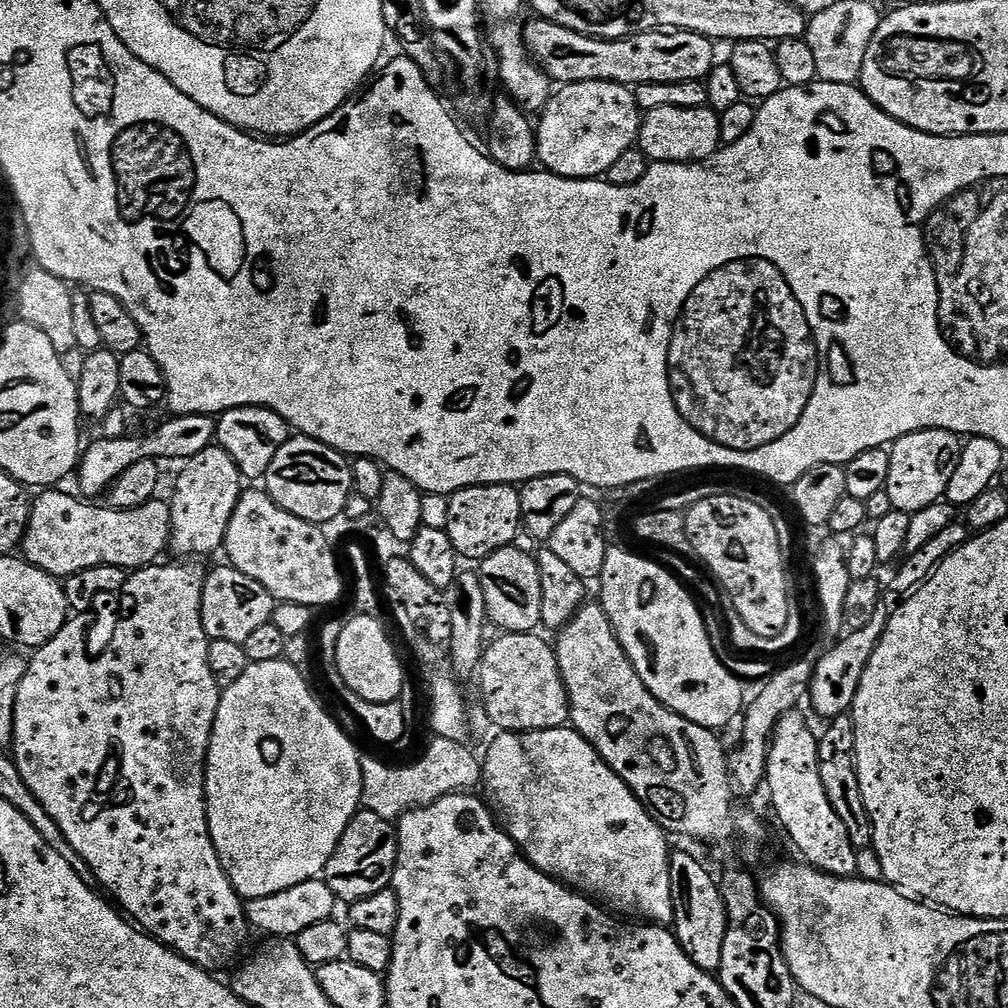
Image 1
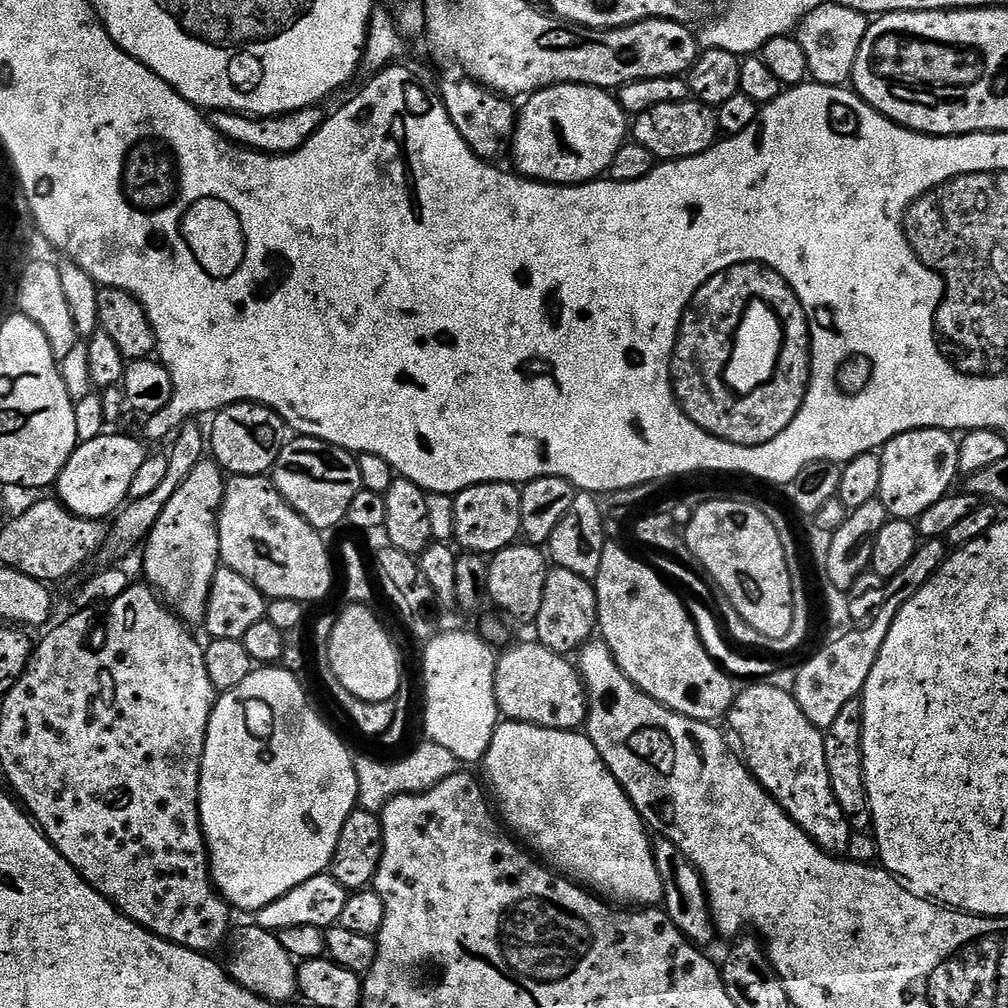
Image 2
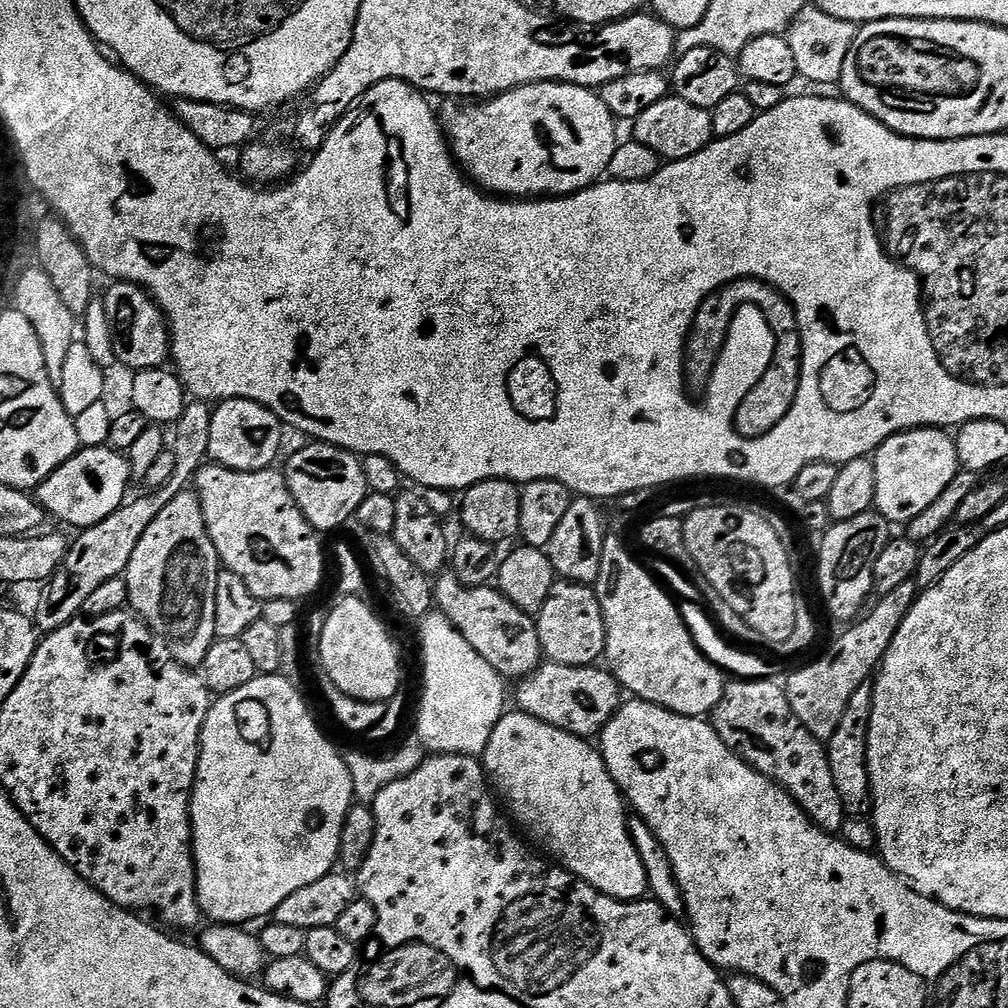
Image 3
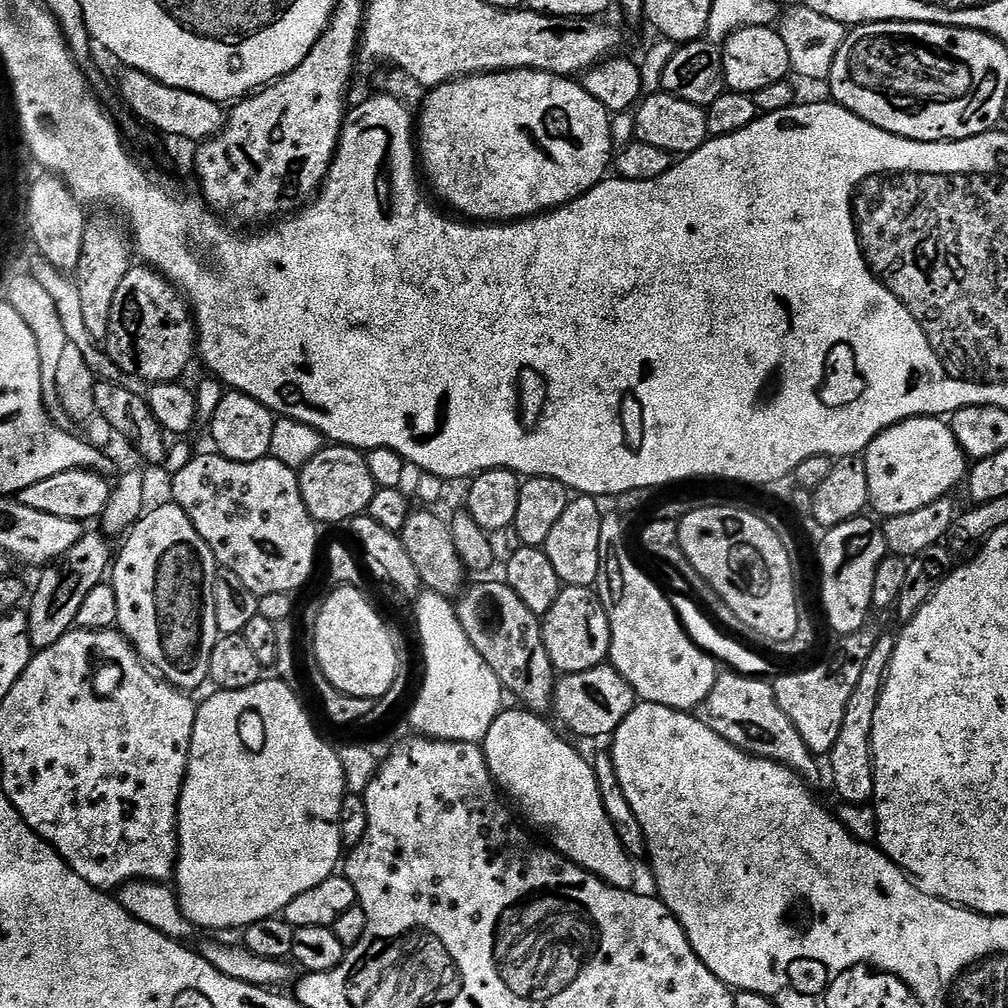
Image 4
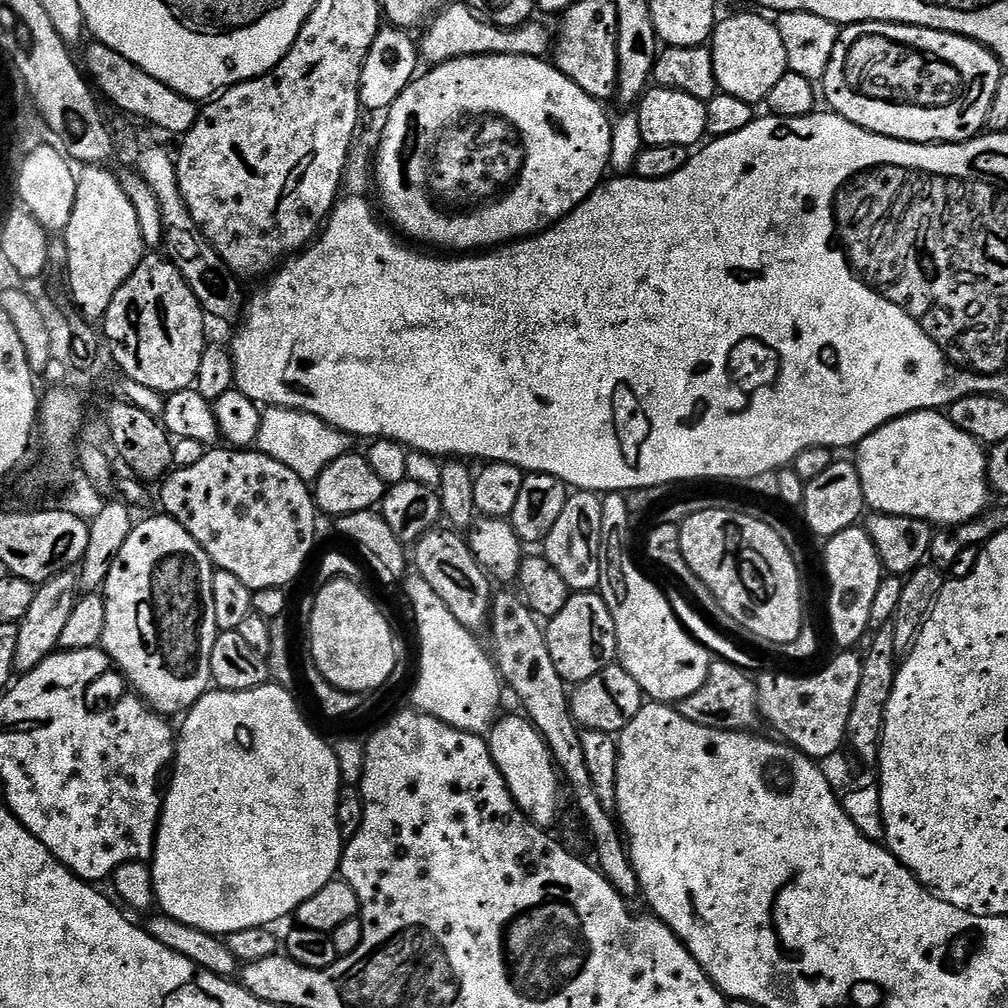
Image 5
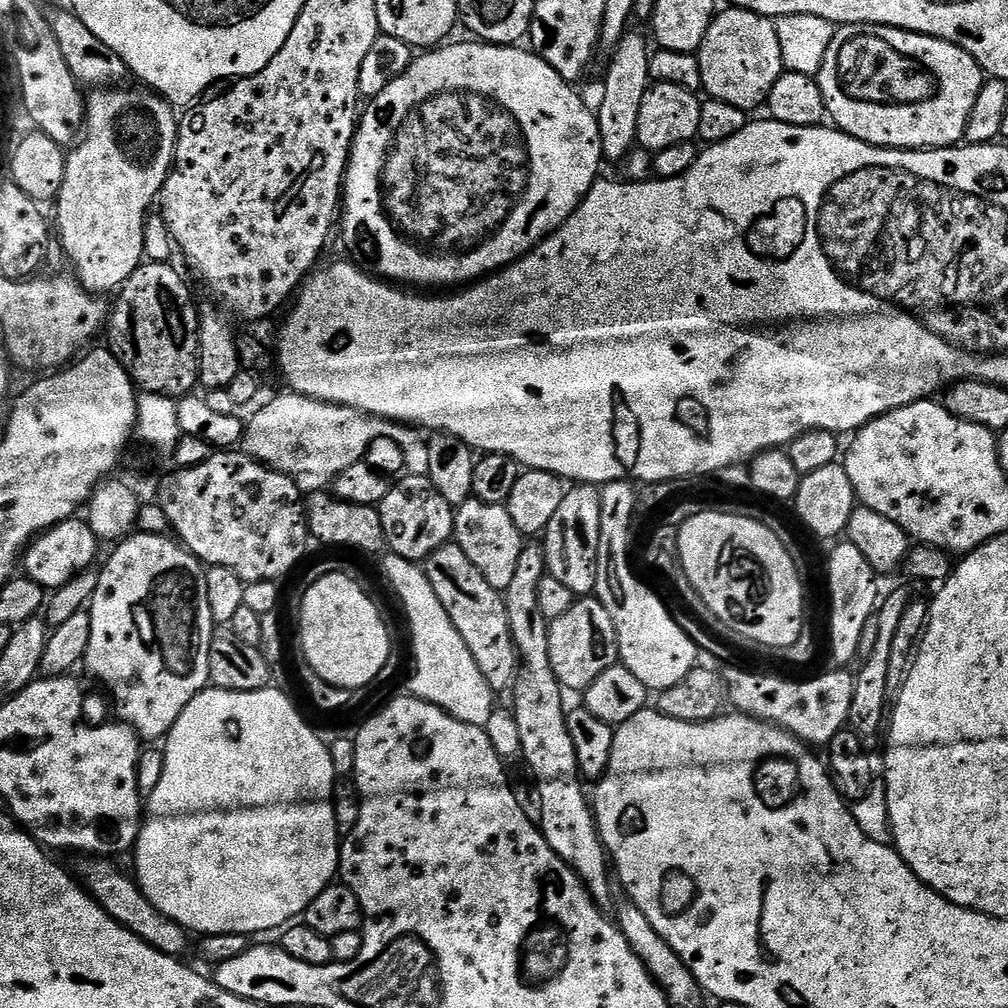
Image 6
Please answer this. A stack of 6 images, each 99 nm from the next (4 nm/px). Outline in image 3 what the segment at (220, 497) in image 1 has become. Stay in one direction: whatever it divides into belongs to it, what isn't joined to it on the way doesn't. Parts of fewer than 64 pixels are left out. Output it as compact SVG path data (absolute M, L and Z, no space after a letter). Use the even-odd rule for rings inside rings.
M185 490L165 506L154 522L150 522L146 534L142 534L138 546L134 546L134 558L130 558L128 571L123 575L128 587L130 608L137 612L135 615L147 624L155 636L160 637L167 651L172 653L172 658L184 668L199 669L210 646L218 639L214 630L214 590L218 590L218 574L221 570L214 542L210 542L210 534L202 518L200 497L195 491Z

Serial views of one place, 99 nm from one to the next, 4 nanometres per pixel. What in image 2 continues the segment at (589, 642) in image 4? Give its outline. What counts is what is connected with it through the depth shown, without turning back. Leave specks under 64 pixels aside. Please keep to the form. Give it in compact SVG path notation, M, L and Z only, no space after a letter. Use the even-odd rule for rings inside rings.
M553 567L546 578L546 590L542 590L542 606L538 609L534 627L536 627L535 639L552 652L561 654L579 653L580 649L593 639L598 628L598 598L593 581L582 578L578 574L573 574L565 568Z

